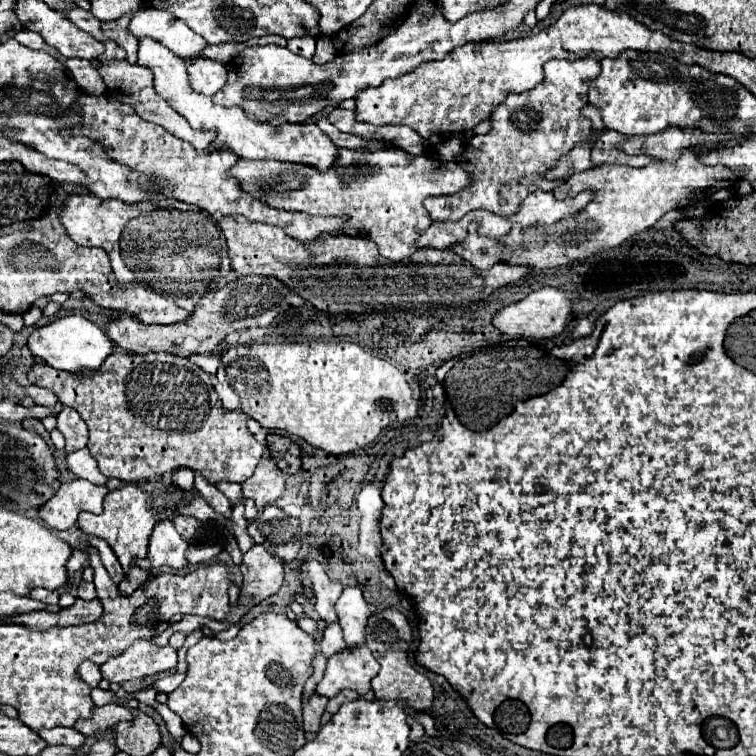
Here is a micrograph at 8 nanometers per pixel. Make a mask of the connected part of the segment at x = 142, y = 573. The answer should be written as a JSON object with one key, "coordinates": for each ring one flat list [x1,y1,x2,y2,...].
{"coordinates":[[132,566,130,568,130,572,124,576,124,580,120,582,120,592,122,594,130,594,130,592,134,592,138,586,142,586,148,578,152,576,152,572,150,570,144,570,144,568,138,568,138,566]]}

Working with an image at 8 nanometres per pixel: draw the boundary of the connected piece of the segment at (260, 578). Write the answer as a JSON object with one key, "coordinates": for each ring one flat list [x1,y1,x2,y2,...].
{"coordinates":[[254,544,254,546,244,554,244,562,242,562,242,566,240,566,240,572,242,572,242,576,244,576,244,580,242,580,242,588,240,588,240,598,238,598,238,604,230,608,230,612,228,612,228,616,226,616,224,622,216,622,216,620,210,620,210,618,198,618,198,616,186,616,184,620,170,624,170,628,168,628,164,634,156,636,156,638,154,638,154,644,156,644,156,646,166,646,166,640,168,640,174,632,186,632,186,634,188,634,188,632,196,630,198,626,208,626,208,628,214,630,214,632,218,632,218,630,226,630,228,626,240,622,240,618,242,618,244,614,248,614,250,608,254,608,256,604,260,604,262,600,274,596,274,594,280,590,282,582,284,582,284,570,282,570,282,564,280,564,280,562,278,562,278,560,264,548,264,546,260,546,260,544]]}

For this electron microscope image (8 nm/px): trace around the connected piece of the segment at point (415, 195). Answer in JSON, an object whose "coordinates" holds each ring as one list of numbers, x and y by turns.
{"coordinates":[[340,148,336,164,328,172,318,172,304,164,240,158,228,174,238,180,246,194,272,208,348,216,344,234,372,240,380,254,394,262,414,254,418,238,430,226,430,215,422,204,424,198,454,194,472,182,456,162,440,164,440,160,418,156,408,164,408,154,400,148,386,148,384,152,352,152]]}

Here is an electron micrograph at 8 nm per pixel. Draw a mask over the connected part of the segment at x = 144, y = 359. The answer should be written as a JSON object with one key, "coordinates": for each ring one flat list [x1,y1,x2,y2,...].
{"coordinates":[[112,352,96,372,62,372,46,364,34,364,28,372,30,384,52,390,64,406,74,408,90,430,88,450,96,458,100,472,106,478,118,478,124,482,162,480,164,474,178,468,190,468,200,472,210,484,248,480,260,460,266,456,264,446,248,432,244,412,226,412,212,386,210,376,192,364,188,358,174,354,128,354]]}

